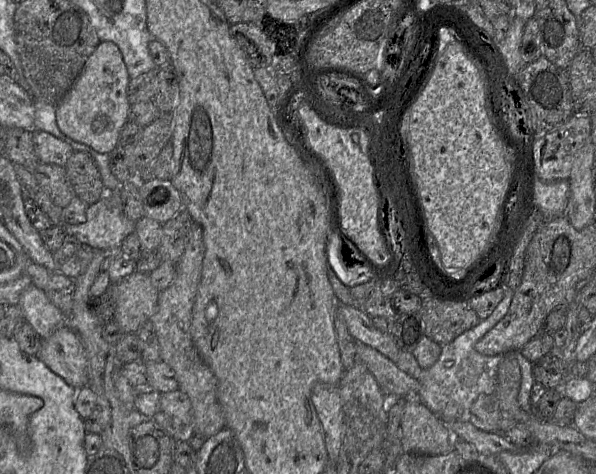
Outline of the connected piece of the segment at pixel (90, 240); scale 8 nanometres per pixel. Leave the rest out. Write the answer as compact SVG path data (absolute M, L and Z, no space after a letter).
M105 191L101 199L88 205L84 223L63 223L62 226L68 236L74 236L83 244L88 244L95 249L109 249L120 248L123 239L135 232L135 222L123 214L119 191Z

